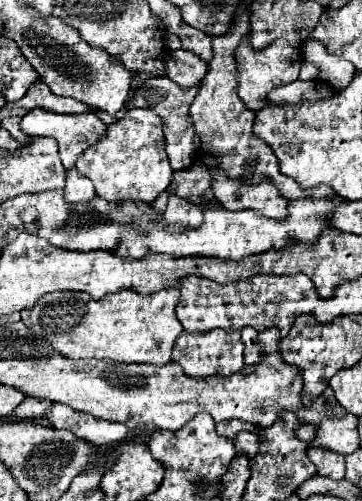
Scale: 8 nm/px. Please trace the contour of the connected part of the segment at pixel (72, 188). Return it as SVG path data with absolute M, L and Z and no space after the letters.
M75 168L67 170L67 184L65 184L65 202L87 202L95 196L93 182L79 174Z

